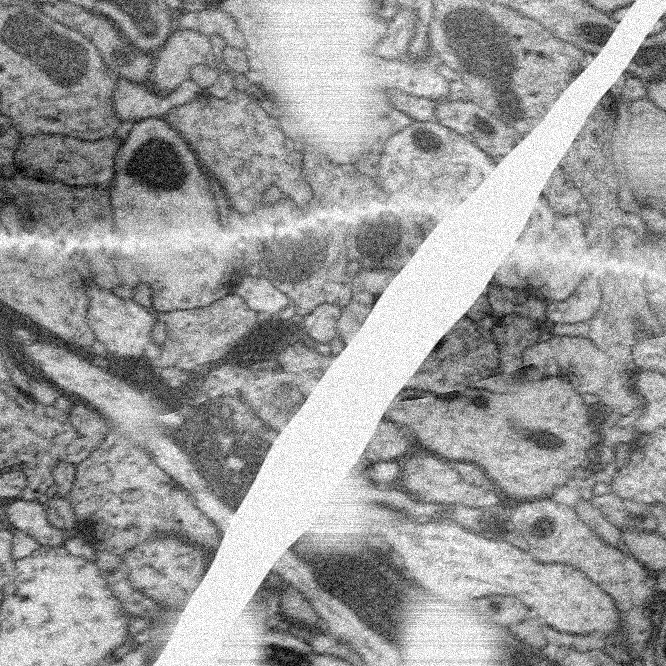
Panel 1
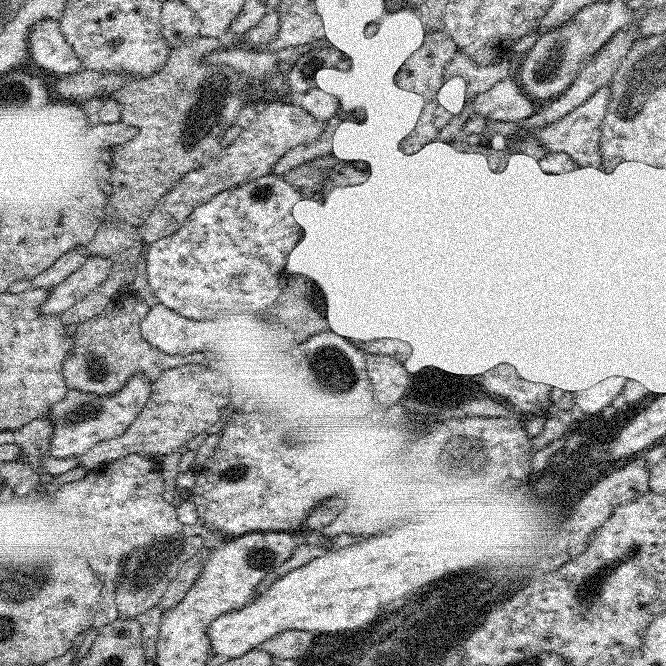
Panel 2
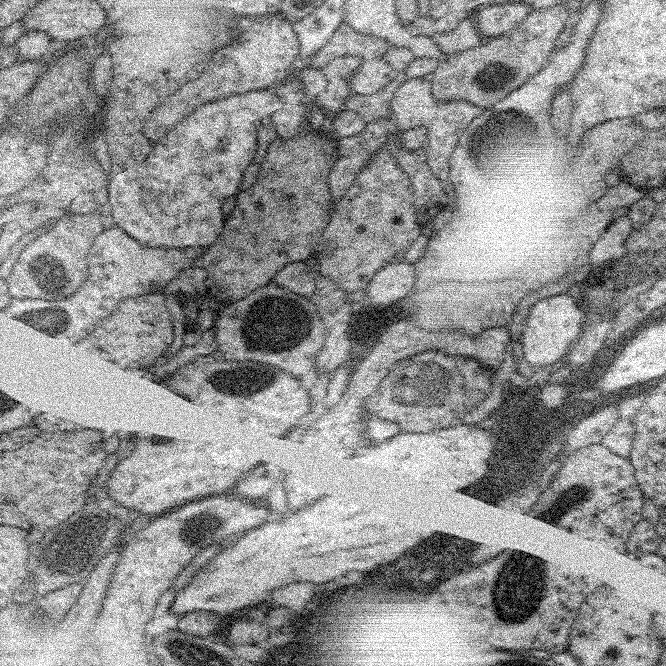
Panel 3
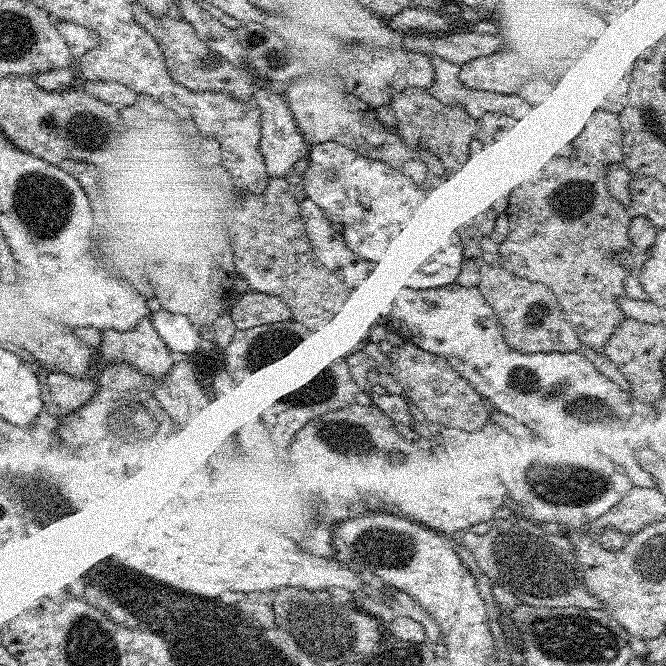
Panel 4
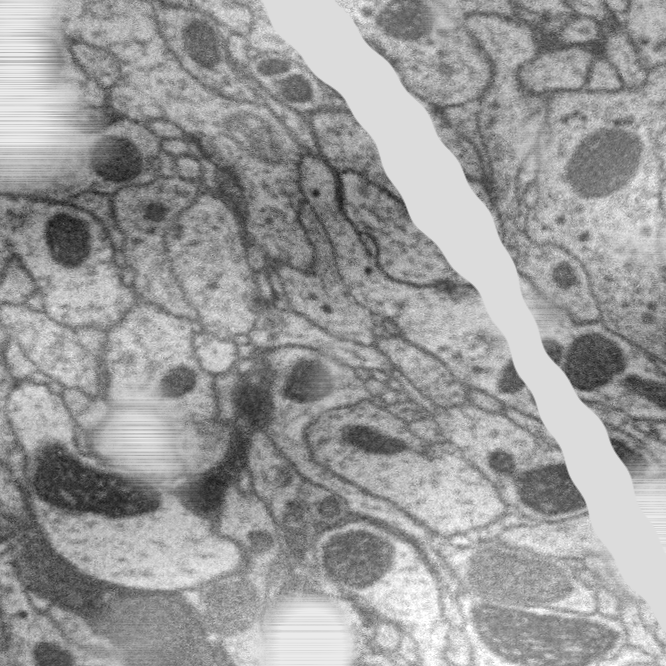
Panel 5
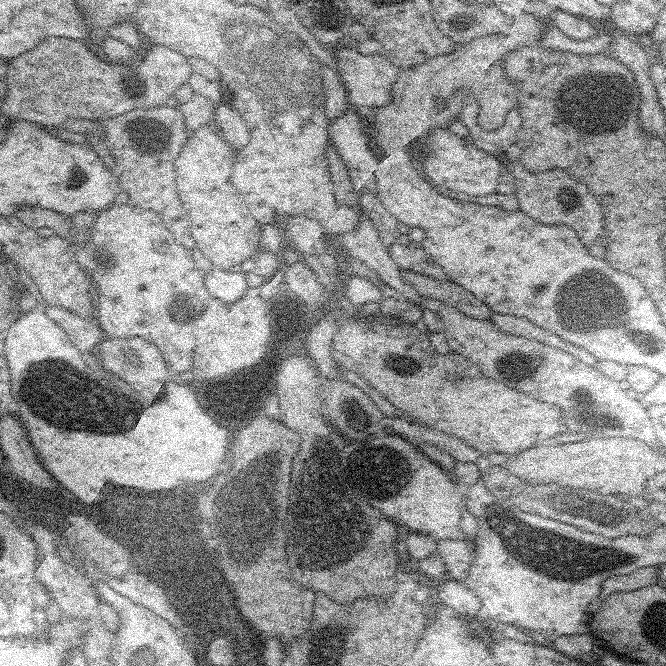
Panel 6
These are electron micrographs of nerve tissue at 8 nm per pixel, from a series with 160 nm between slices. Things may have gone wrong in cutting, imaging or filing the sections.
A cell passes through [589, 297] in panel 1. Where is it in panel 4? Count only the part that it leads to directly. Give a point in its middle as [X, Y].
[560, 392]

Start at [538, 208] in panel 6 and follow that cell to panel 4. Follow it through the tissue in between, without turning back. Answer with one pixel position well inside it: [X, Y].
[530, 315]

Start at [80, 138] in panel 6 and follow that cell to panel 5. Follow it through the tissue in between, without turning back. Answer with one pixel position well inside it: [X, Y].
[142, 210]

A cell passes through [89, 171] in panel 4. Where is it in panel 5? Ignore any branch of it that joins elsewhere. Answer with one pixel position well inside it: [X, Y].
[96, 205]

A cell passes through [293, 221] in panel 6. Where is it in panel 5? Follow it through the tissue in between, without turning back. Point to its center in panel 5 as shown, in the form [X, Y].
[324, 299]

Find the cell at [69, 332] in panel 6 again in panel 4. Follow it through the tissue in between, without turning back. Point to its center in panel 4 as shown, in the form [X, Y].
[69, 393]

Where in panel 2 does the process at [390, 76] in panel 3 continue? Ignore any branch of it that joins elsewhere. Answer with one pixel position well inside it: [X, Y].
[417, 82]

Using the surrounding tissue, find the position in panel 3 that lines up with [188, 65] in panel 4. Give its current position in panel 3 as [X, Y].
[408, 1]

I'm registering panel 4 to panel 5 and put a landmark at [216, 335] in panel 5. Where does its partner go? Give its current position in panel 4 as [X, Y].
[165, 308]

